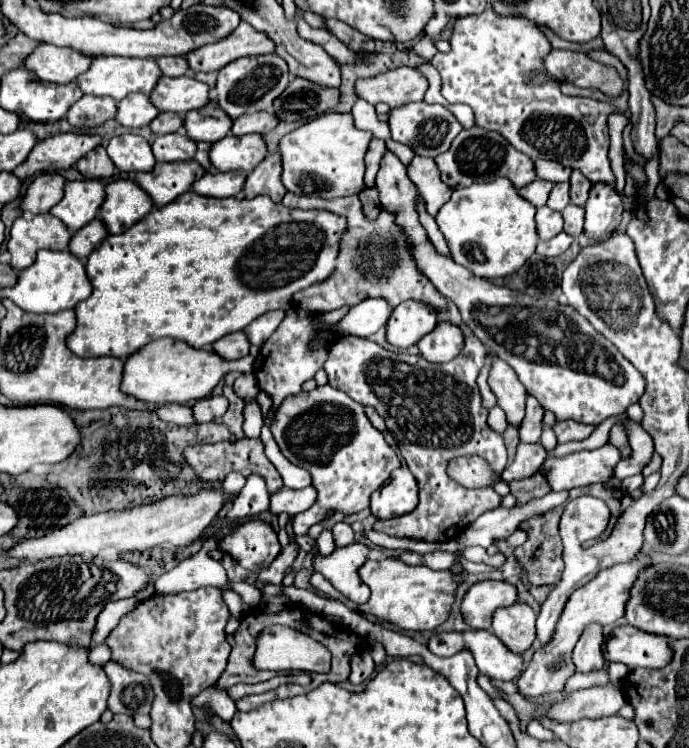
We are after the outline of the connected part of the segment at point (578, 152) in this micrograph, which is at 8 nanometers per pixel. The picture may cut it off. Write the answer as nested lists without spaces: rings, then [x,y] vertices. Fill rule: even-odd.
[[[486,6],[486,10],[478,16],[462,16],[454,22],[452,36],[450,36],[450,52],[446,54],[436,52],[430,64],[442,76],[444,82],[442,96],[450,104],[458,104],[458,102],[468,104],[474,110],[476,126],[502,134],[514,148],[518,148],[532,160],[538,158],[558,160],[568,168],[580,170],[592,184],[596,182],[614,184],[614,174],[608,160],[610,142],[608,142],[608,124],[606,124],[606,118],[610,112],[614,112],[614,106],[592,98],[566,96],[560,92],[560,84],[552,76],[548,76],[544,84],[532,84],[532,78],[536,74],[540,72],[546,74],[542,62],[550,50],[552,46],[548,38],[532,20],[522,20],[522,16],[506,16],[506,18],[494,16],[494,8]]]

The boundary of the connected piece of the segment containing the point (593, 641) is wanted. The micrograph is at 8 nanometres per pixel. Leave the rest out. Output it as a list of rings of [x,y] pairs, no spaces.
[[[590,624],[580,640],[574,646],[572,652],[572,660],[576,666],[576,672],[594,672],[594,670],[602,670],[604,666],[604,656],[602,656],[602,626],[598,624]]]

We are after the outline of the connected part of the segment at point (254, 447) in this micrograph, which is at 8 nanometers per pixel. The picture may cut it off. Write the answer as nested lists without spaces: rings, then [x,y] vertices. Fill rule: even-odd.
[[[238,438],[234,442],[218,442],[218,444],[202,444],[202,446],[190,446],[182,452],[184,460],[194,468],[196,476],[200,480],[212,482],[212,484],[220,484],[228,472],[240,472],[242,476],[250,476],[250,474],[258,474],[266,480],[268,492],[274,494],[276,490],[280,490],[282,486],[282,478],[278,474],[278,470],[274,468],[274,464],[266,458],[264,454],[264,444],[262,440],[250,440],[250,438]]]

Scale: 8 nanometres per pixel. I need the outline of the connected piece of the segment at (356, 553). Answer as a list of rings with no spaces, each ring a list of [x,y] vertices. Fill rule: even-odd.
[[[362,542],[348,544],[344,548],[336,548],[330,556],[316,554],[314,570],[324,574],[338,592],[342,592],[348,600],[356,604],[364,604],[370,596],[370,588],[362,584],[358,576],[358,568],[366,562],[368,548]]]

